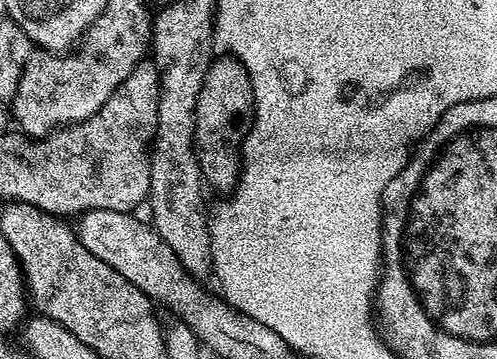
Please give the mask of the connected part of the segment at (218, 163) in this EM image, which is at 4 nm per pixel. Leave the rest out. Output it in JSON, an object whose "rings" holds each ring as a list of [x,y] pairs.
{"rings":[[[232,56],[214,57],[203,80],[197,101],[197,119],[193,145],[201,165],[201,177],[221,192],[232,191],[241,177],[241,146],[253,126],[255,107],[249,73],[243,63]]]}

